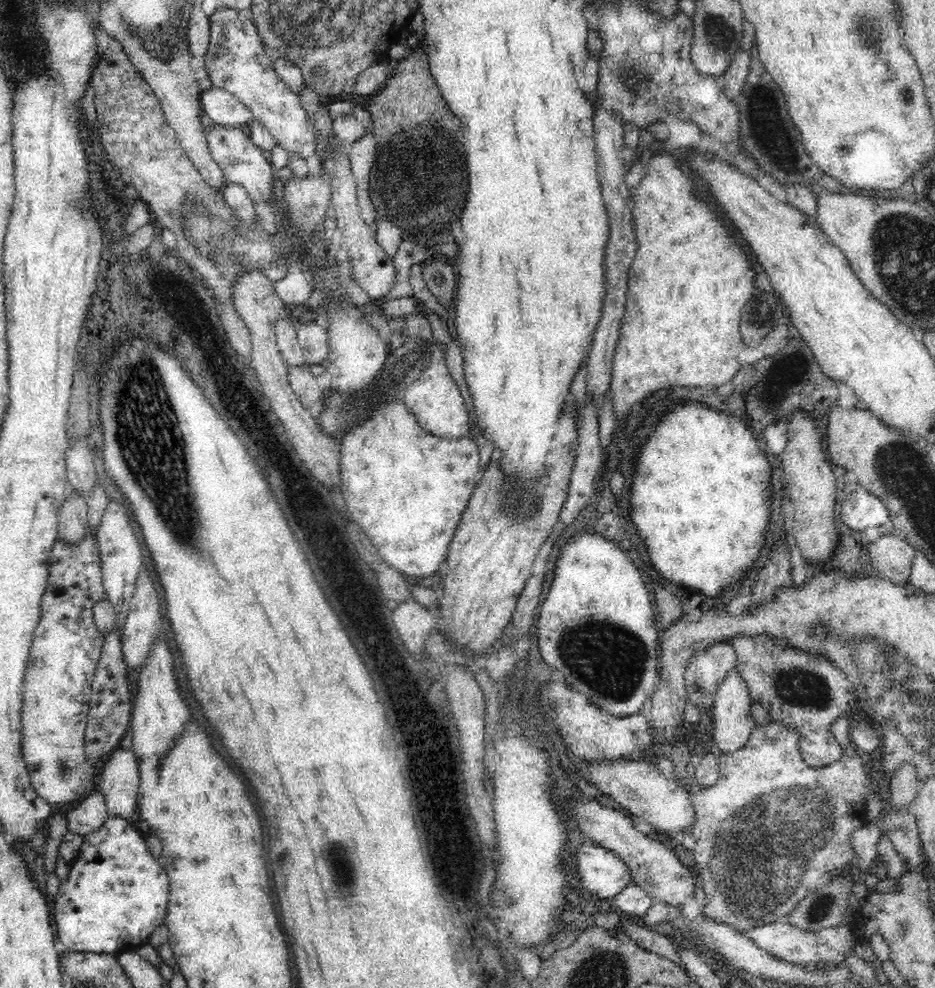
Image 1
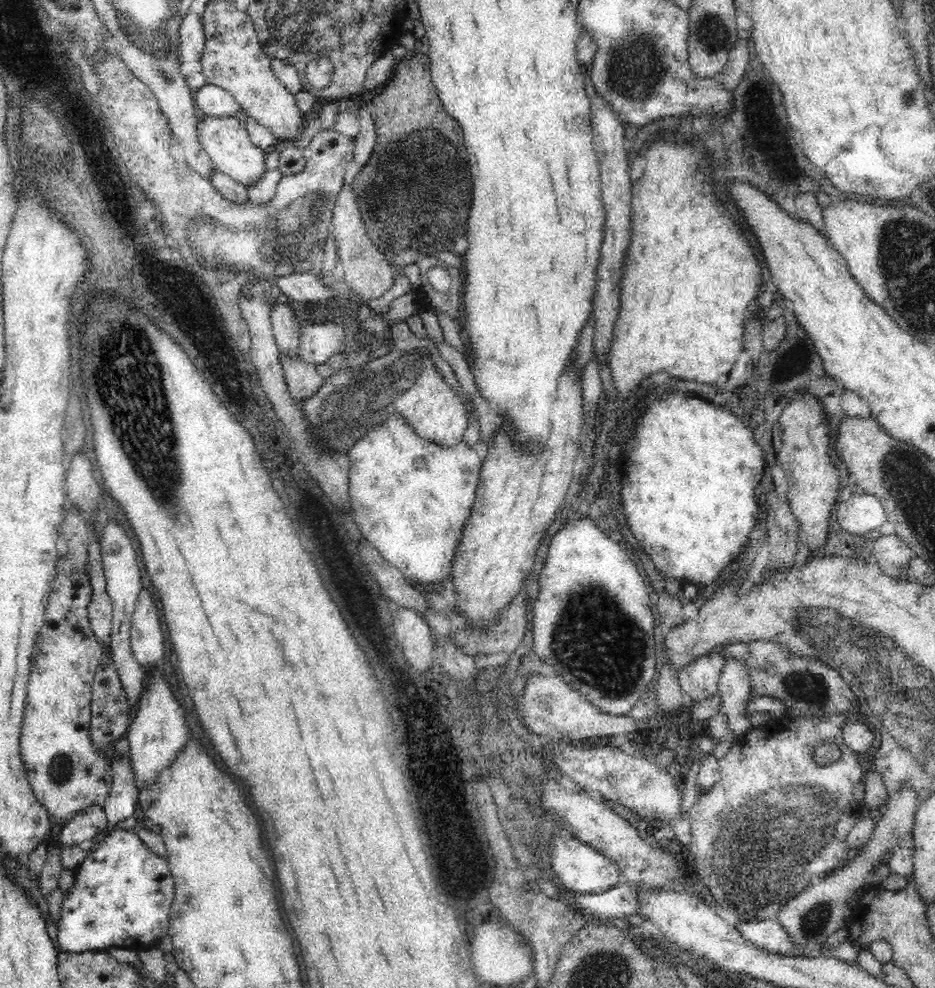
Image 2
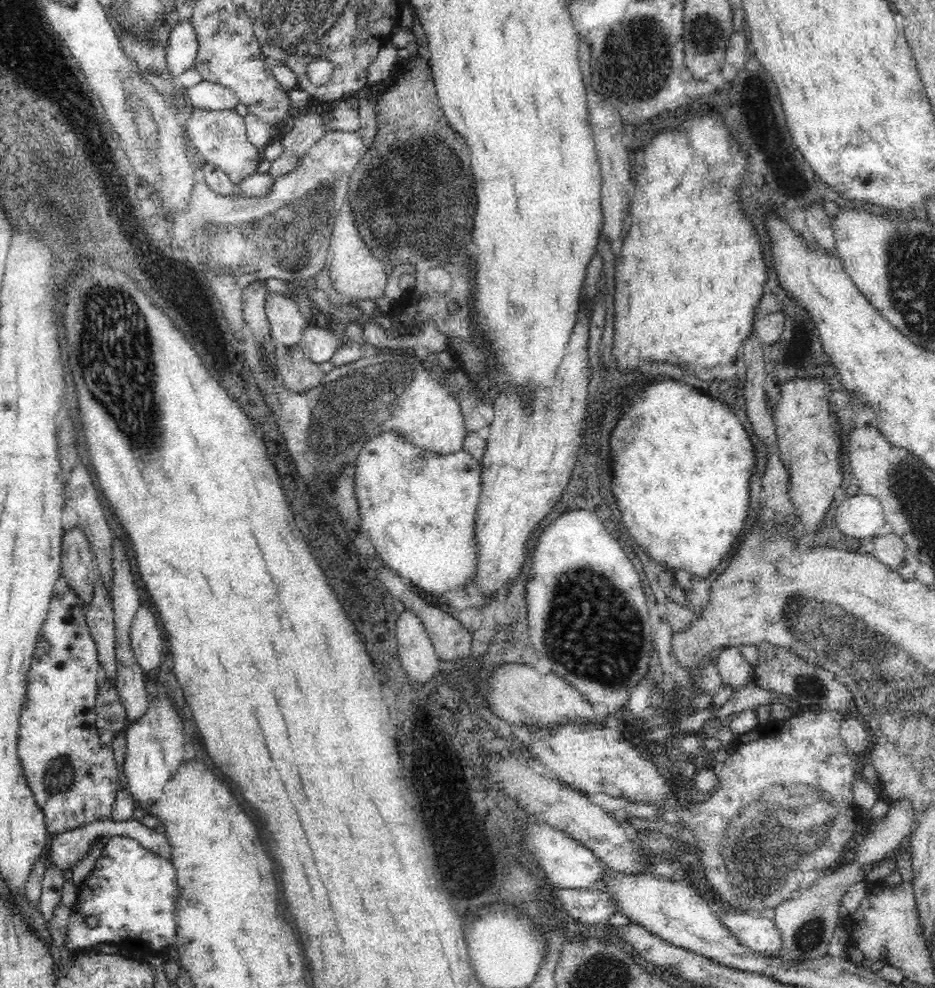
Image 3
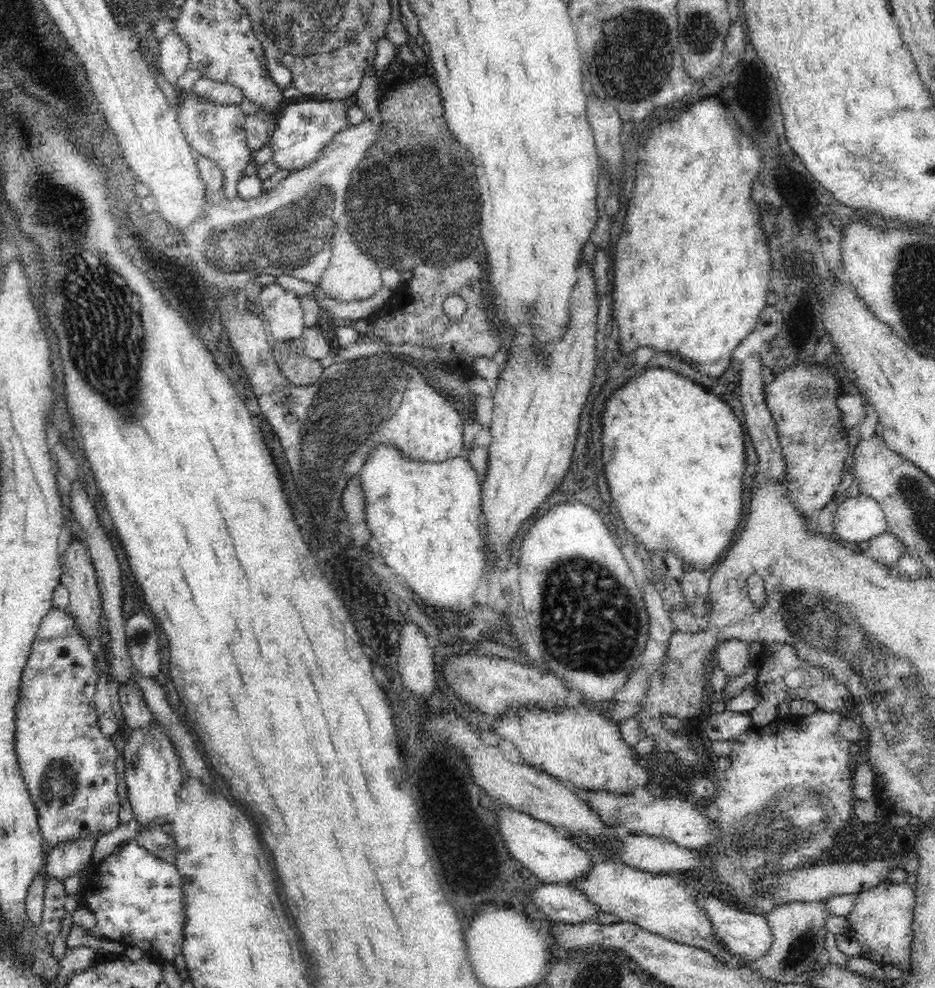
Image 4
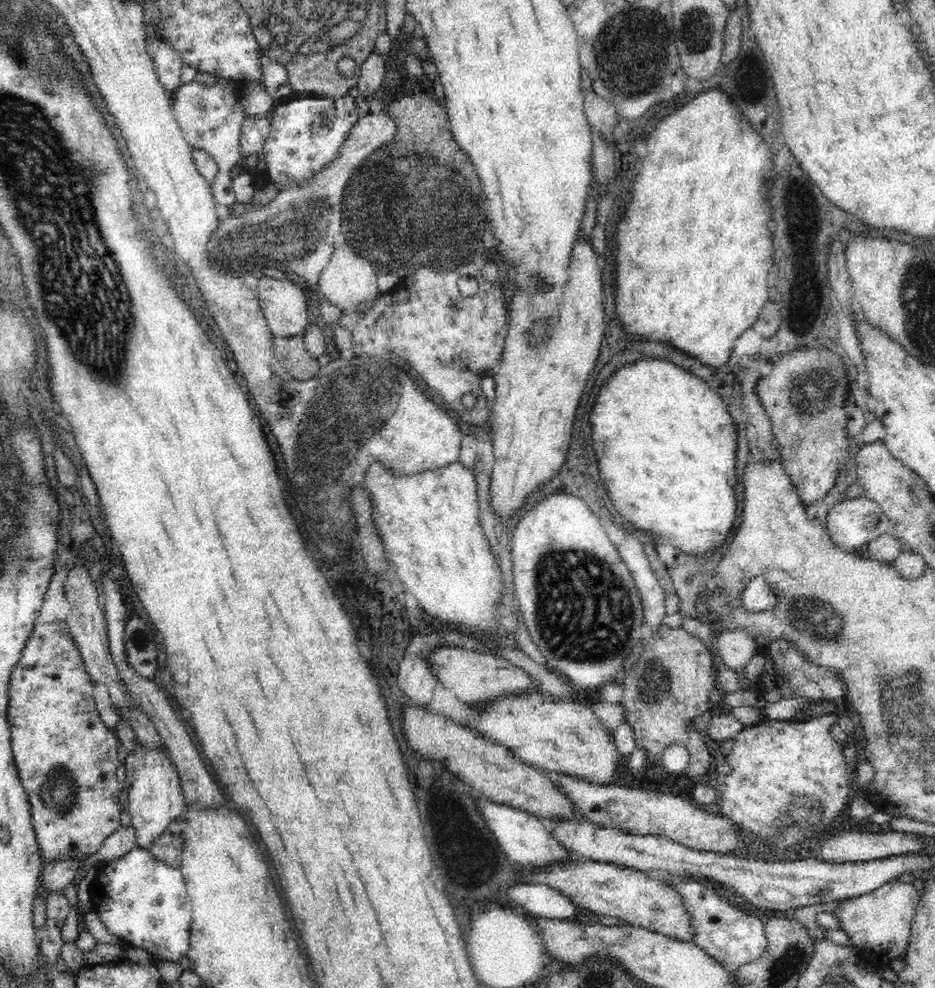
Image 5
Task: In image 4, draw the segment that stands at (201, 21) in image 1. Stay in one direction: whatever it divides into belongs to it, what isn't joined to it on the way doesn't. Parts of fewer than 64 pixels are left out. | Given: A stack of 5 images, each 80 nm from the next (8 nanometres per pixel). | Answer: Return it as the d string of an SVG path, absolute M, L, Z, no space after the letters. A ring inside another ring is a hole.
M168 27L163 32L159 39L158 47L160 47L159 68L161 68L166 82L178 88L178 78L188 68L190 49L188 49L188 45L184 43L184 40L181 39L181 36L171 27Z

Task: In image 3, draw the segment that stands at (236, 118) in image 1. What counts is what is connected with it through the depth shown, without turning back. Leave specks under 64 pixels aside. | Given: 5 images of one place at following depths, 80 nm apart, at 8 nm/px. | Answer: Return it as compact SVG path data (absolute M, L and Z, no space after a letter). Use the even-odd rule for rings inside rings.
M202 79L196 86L187 88L187 103L193 107L210 111L235 109L238 98L232 89Z

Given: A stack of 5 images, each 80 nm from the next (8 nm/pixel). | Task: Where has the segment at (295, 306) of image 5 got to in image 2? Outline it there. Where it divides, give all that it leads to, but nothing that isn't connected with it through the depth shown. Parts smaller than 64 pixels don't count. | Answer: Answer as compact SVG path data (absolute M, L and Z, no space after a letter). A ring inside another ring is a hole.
M274 303L270 307L271 325L275 343L288 357L295 357L299 346L300 320L288 303Z

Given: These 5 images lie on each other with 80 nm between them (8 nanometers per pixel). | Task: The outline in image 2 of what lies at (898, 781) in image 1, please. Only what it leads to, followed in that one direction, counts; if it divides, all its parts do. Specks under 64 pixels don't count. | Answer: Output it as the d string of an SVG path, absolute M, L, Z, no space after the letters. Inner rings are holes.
M904 784L898 792L890 793L886 804L882 806L880 814L882 818L876 818L875 827L870 840L859 850L859 853L847 865L836 869L829 876L822 878L821 882L814 884L788 900L778 912L775 920L787 929L796 945L804 950L804 953L816 953L818 945L823 938L827 938L833 932L846 927L846 918L850 918L848 900L854 896L858 888L864 888L868 881L868 873L880 862L885 861L886 854L902 845L902 840L911 834L914 826L914 816L919 798L909 784Z

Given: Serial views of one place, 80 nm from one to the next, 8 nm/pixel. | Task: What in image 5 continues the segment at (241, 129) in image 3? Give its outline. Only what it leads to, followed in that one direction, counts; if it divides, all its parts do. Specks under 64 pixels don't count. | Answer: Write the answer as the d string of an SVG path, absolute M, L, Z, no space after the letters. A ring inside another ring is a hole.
M192 78L192 82L182 84L171 93L171 104L178 127L182 129L188 144L196 150L208 153L218 165L218 172L211 182L213 199L217 204L230 207L236 202L232 188L234 184L232 170L236 166L242 166L244 160L240 152L239 138L246 114L240 103L239 84L230 79L220 78L216 78L216 82L215 85L204 85Z

